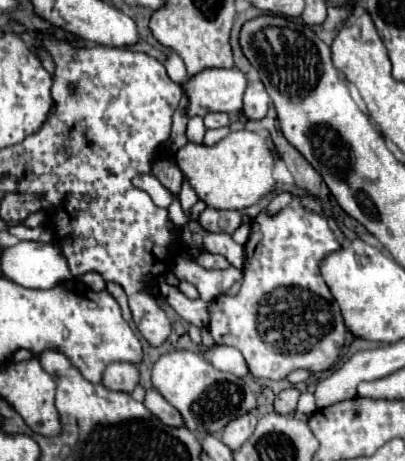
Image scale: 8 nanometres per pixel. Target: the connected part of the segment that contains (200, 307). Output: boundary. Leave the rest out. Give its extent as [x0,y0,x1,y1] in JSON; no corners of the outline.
[162,280,210,328]

